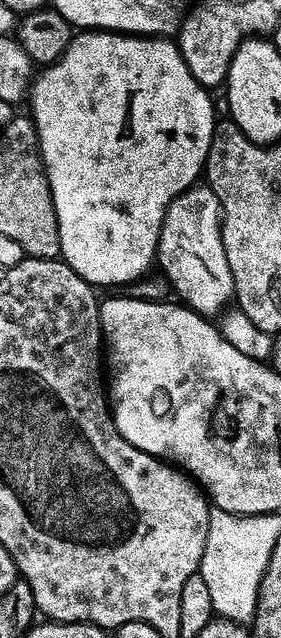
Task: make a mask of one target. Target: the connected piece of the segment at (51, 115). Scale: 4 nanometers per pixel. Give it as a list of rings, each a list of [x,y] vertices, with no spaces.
[[[83,31],[72,41],[71,46],[60,61],[48,65],[43,73],[34,78],[29,90],[31,101],[30,120],[35,122],[35,130],[39,132],[39,146],[43,152],[43,162],[47,168],[47,178],[53,191],[53,199],[57,207],[57,219],[61,231],[62,260],[66,261],[81,279],[85,279],[92,287],[99,285],[125,285],[131,287],[142,281],[157,265],[159,240],[165,223],[167,209],[183,192],[200,184],[207,168],[209,147],[213,143],[213,135],[217,128],[215,122],[215,105],[211,102],[212,94],[204,89],[197,79],[193,79],[193,71],[185,63],[178,44],[171,39],[154,37],[137,37],[122,33],[106,31]]]

